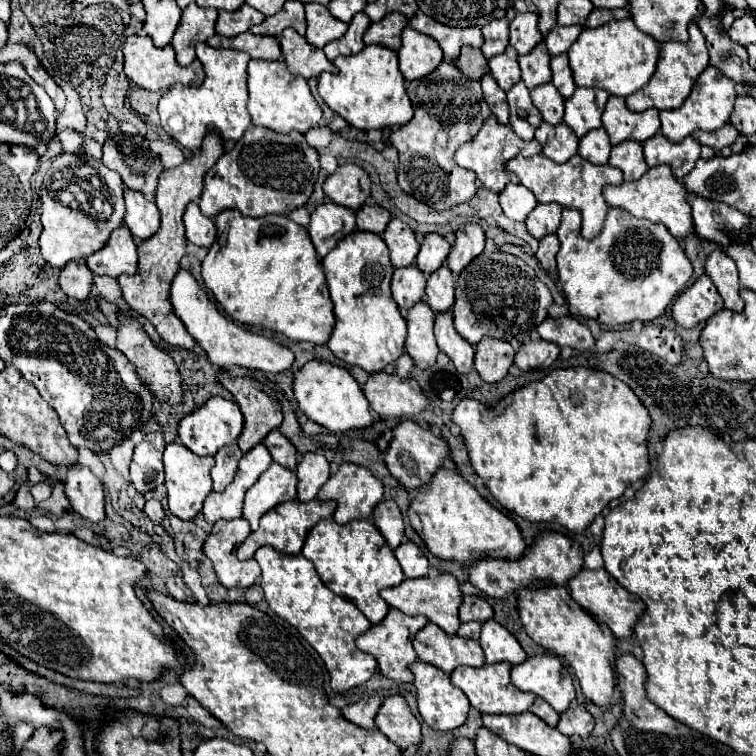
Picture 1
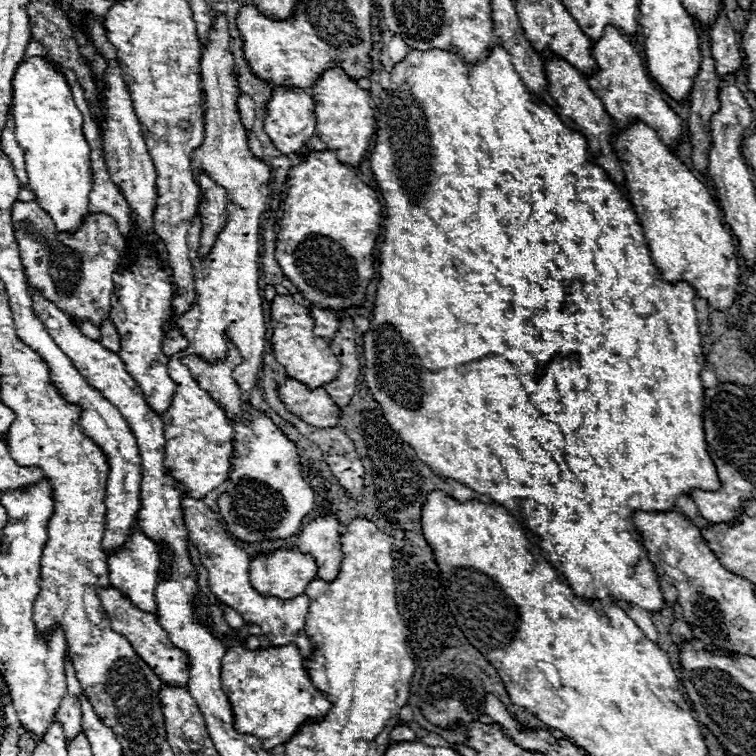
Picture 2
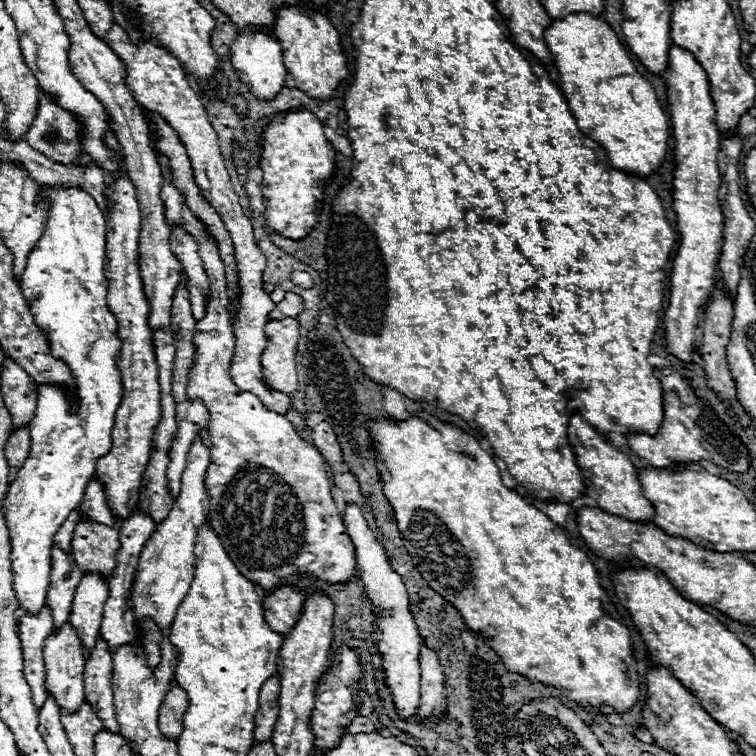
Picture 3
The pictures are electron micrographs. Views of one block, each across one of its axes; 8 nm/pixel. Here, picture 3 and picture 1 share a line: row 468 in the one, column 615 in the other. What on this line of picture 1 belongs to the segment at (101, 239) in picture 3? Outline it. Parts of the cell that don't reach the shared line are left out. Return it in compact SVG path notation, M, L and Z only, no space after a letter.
M632 18L610 20L598 28L584 28L568 50L574 82L588 88L604 88L614 96L630 96L654 74L660 58L660 42L640 32Z

